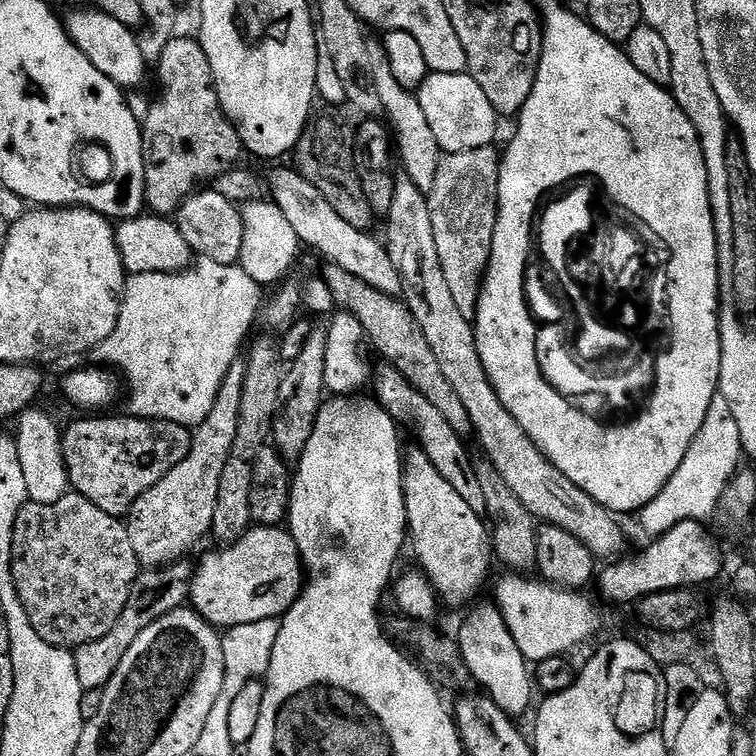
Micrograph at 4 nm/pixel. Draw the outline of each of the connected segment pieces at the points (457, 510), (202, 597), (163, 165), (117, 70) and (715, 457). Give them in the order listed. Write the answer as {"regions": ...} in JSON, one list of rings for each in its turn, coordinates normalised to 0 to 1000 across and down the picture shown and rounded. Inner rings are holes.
{"regions":[[[[546,590],[541,598],[538,594],[533,611],[542,725],[556,739],[554,755],[566,763],[586,798],[589,794],[598,804],[623,800],[653,747],[647,700],[636,679],[622,675],[622,668],[601,649],[601,643],[574,622],[574,611],[569,611],[560,594],[554,590]]],[[[335,696],[320,713],[290,726],[292,730],[275,730],[258,747],[251,774],[251,799],[269,820],[274,820],[287,833],[300,833],[320,828],[325,823],[362,820],[374,816],[389,802],[389,796],[402,780],[405,753],[397,742],[397,729],[389,717],[385,702],[374,697],[351,698]]],[[[234,46],[226,52],[224,58],[217,66],[212,78],[204,85],[206,91],[206,101],[212,104],[212,128],[200,134],[200,143],[197,146],[197,155],[188,167],[190,176],[190,263],[194,274],[200,276],[208,286],[216,286],[218,288],[226,287],[238,275],[238,271],[261,253],[266,246],[274,245],[280,238],[288,235],[295,228],[304,226],[307,222],[313,221],[319,216],[317,201],[320,202],[320,192],[317,188],[317,179],[312,176],[312,168],[302,159],[300,151],[294,146],[291,139],[291,131],[286,123],[286,110],[280,102],[280,94],[278,93],[278,77],[272,77],[272,66],[265,60],[263,52],[254,50],[247,53],[246,49]]],[[[126,9],[101,11],[91,21],[83,22],[85,34],[90,38],[90,48],[99,56],[108,71],[124,82],[140,103],[159,112],[165,119],[184,118],[190,106],[193,81],[184,63],[181,44],[171,33],[156,29],[156,24],[146,24],[146,19],[128,13]]],[[[950,521],[939,532],[939,542],[934,542],[934,558],[929,558],[929,569],[923,569],[918,585],[913,585],[913,595],[907,595],[902,616],[892,622],[892,632],[886,632],[886,638],[881,638],[872,653],[844,679],[847,693],[858,704],[858,710],[880,708],[889,697],[909,688],[939,689],[954,671],[963,639],[980,618],[979,608],[981,594],[976,557],[971,554],[960,526]]]]}

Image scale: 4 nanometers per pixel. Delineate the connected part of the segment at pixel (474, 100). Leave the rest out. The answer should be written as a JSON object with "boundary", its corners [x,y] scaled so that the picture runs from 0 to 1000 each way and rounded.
{"boundary":[[[573,95],[557,108],[553,126],[563,157],[569,160],[569,172],[574,172],[574,183],[579,183],[583,202],[643,196],[652,189],[659,155],[653,140],[648,140],[648,130],[643,130],[638,114],[632,114],[624,101],[611,95]]]}

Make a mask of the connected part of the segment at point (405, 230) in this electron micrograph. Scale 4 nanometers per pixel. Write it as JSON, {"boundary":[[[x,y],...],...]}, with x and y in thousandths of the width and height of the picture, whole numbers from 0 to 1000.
{"boundary":[[[529,230],[524,234],[521,267],[513,279],[511,295],[513,295],[511,327],[516,336],[516,347],[521,347],[521,357],[526,357],[532,396],[540,403],[542,415],[548,415],[553,431],[558,431],[558,442],[563,442],[563,454],[569,458],[569,463],[574,463],[574,474],[579,474],[579,485],[585,489],[585,495],[590,495],[595,511],[601,511],[611,537],[616,537],[616,548],[622,548],[627,582],[640,591],[636,593],[639,602],[646,604],[653,622],[664,627],[669,643],[675,643],[675,648],[684,655],[685,664],[690,664],[690,669],[696,669],[696,675],[701,675],[701,680],[716,694],[731,693],[742,697],[772,718],[788,738],[823,729],[825,704],[815,689],[819,687],[791,664],[786,664],[786,659],[780,659],[775,648],[759,643],[759,638],[754,638],[754,632],[749,632],[749,627],[743,627],[743,622],[738,622],[738,616],[733,616],[733,611],[728,611],[722,601],[712,595],[712,590],[698,578],[696,569],[685,563],[685,553],[680,553],[680,548],[675,548],[675,542],[664,537],[664,526],[659,526],[653,511],[646,504],[643,484],[638,484],[626,425],[611,421],[611,414],[606,411],[601,393],[595,390],[590,368],[585,362],[585,347],[579,347],[579,325],[574,321],[574,299],[569,295],[566,261],[558,251],[553,251],[553,246],[548,246],[548,241],[542,241],[542,235],[537,231]]]}

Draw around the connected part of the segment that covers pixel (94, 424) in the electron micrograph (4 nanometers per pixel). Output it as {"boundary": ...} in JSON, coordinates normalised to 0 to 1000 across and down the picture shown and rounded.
{"boundary":[[[143,550],[139,556],[101,556],[82,571],[85,610],[90,623],[91,642],[103,655],[111,655],[130,673],[157,685],[168,684],[177,664],[198,643],[208,640],[214,631],[254,593],[254,571],[230,558],[218,556],[187,556],[184,550]]]}

